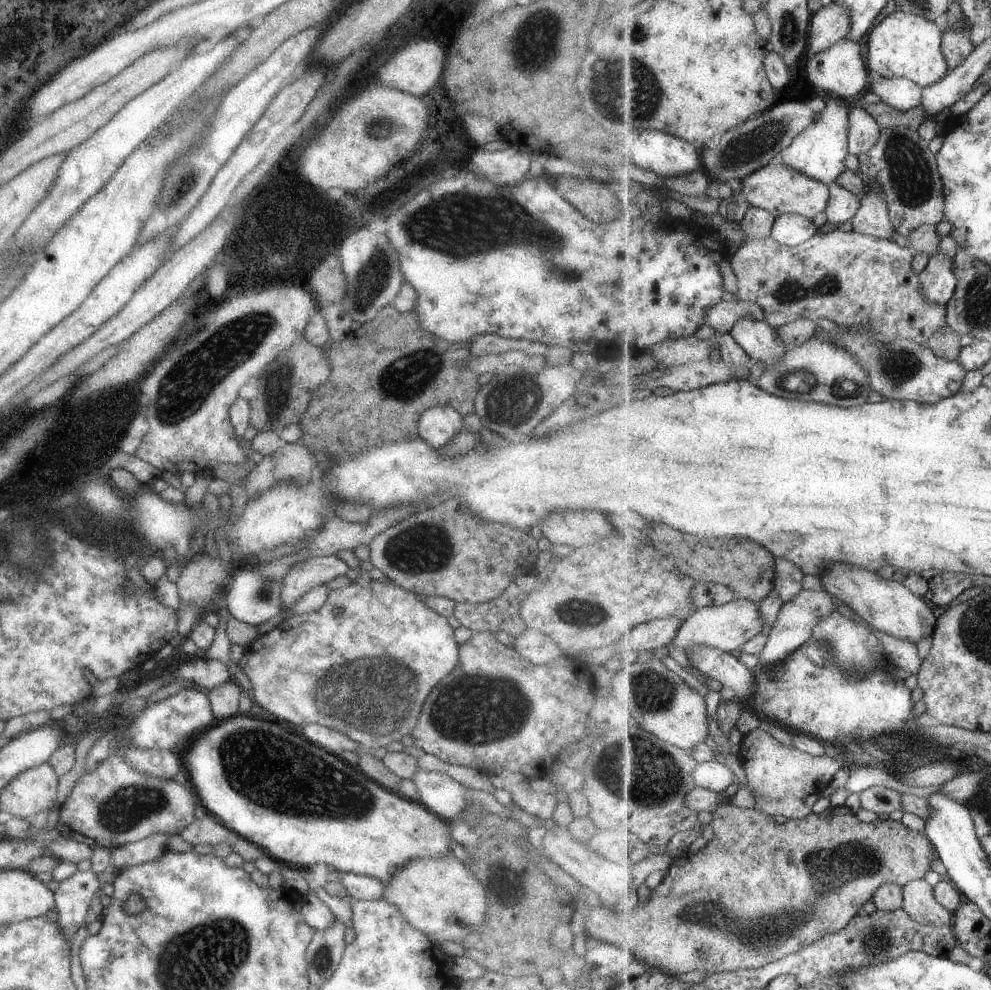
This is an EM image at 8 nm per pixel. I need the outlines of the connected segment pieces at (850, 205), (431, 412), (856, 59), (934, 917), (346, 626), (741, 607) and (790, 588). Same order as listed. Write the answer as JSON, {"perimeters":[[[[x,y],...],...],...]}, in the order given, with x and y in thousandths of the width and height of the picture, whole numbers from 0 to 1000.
{"perimeters":[[[[843,184],[838,188],[838,203],[832,212],[835,221],[841,226],[853,226],[865,216],[868,199]]],[[[453,410],[429,413],[420,426],[420,438],[431,451],[445,453],[466,431],[466,420]]],[[[851,39],[839,45],[839,48],[824,52],[813,61],[815,81],[828,95],[837,95],[843,98],[865,103],[875,91],[881,79],[875,73],[876,65],[871,61],[869,44],[861,39]]],[[[932,888],[917,891],[911,896],[912,918],[925,931],[962,935],[963,921],[946,909],[942,896]]],[[[373,584],[372,589],[366,593],[354,590],[347,594],[333,596],[326,612],[316,618],[295,620],[289,625],[277,626],[267,633],[260,643],[247,655],[245,662],[248,663],[248,669],[244,679],[251,688],[251,705],[265,717],[269,717],[273,723],[277,723],[280,727],[288,727],[299,733],[312,730],[323,731],[347,741],[354,749],[361,749],[361,754],[366,757],[377,757],[382,754],[388,756],[393,749],[403,748],[405,743],[413,741],[433,698],[457,677],[462,662],[462,651],[457,644],[457,637],[451,625],[437,618],[433,612],[423,606],[419,599],[391,587],[379,587]]],[[[744,604],[725,613],[707,613],[701,616],[687,631],[679,648],[690,659],[694,659],[699,652],[715,652],[732,659],[744,660],[759,644],[770,639],[772,634],[773,626],[767,615],[767,609],[758,605]]],[[[783,564],[782,594],[787,598],[791,610],[803,605],[810,596],[810,575],[798,565]]]]}

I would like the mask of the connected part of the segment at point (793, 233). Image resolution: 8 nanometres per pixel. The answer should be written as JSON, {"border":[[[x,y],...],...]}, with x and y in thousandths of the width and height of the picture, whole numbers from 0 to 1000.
{"border":[[[794,215],[782,221],[779,239],[790,247],[801,249],[815,243],[826,229],[813,218]]]}

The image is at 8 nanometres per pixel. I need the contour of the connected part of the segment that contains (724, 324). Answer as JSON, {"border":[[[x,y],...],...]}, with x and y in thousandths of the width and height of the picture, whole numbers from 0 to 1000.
{"border":[[[740,301],[736,305],[728,304],[714,313],[712,327],[718,329],[726,337],[737,336],[739,331],[753,320],[765,324],[772,324],[773,317],[766,306],[762,304],[748,304]]]}

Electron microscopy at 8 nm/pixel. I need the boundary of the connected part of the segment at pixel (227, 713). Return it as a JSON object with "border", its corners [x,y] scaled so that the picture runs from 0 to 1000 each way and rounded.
{"border":[[[235,686],[210,696],[208,704],[214,723],[218,726],[227,726],[241,721],[239,718],[241,703],[243,703],[243,695]]]}

